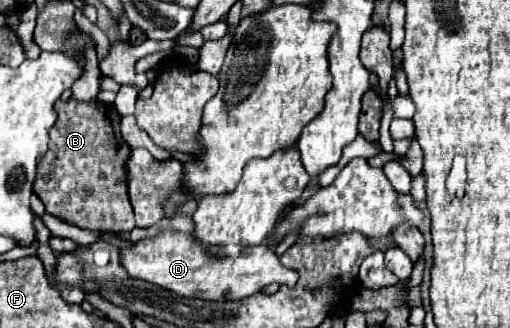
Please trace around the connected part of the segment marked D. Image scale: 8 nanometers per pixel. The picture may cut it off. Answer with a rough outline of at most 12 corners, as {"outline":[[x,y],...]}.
{"outline":[[185,232],[121,252],[127,274],[187,298],[239,300],[299,274],[267,244],[211,258]]}

